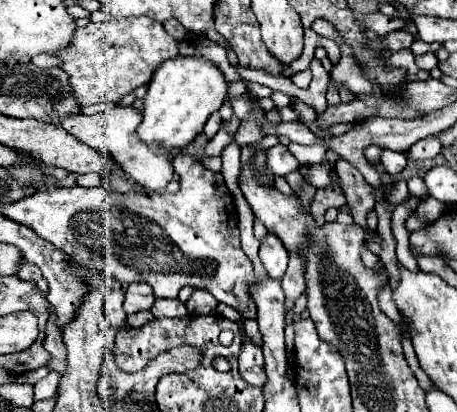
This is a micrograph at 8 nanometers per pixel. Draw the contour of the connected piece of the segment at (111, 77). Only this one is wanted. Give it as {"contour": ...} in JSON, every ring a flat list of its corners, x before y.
{"contour":[[128,17,128,19,108,19,100,25,88,23,85,27,76,28,74,37,68,45,68,49,60,49,54,57,62,61,64,73,68,73,72,93,76,93,76,101,80,101,80,107,94,105,94,103,118,103,124,95,132,93,140,85,150,83,152,73,162,61,176,59,178,53,178,41,174,41,162,27,162,23,152,21,148,17]]}

